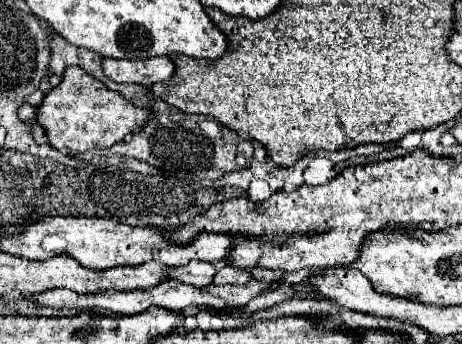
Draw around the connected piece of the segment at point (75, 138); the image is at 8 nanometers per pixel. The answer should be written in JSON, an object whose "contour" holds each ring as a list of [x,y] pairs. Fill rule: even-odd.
{"contour":[[[70,67],[64,71],[62,83],[54,87],[40,103],[36,119],[46,129],[48,141],[54,149],[68,149],[70,155],[76,155],[88,149],[104,149],[124,141],[126,135],[144,127],[148,121],[148,111],[132,105],[120,93],[102,85],[102,81],[96,77],[88,77],[88,73],[82,73],[82,69]]]}

